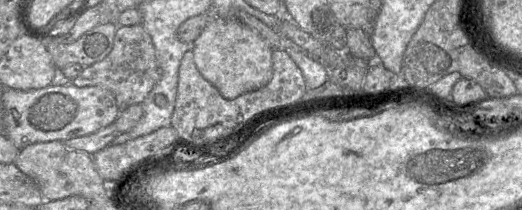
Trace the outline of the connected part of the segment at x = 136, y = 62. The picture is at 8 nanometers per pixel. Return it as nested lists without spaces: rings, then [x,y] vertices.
[[[142,24],[118,26],[114,44],[109,55],[100,62],[85,67],[82,73],[72,80],[76,87],[99,86],[109,90],[118,106],[127,108],[141,104],[160,80],[160,68],[155,55],[155,47],[150,35]]]

